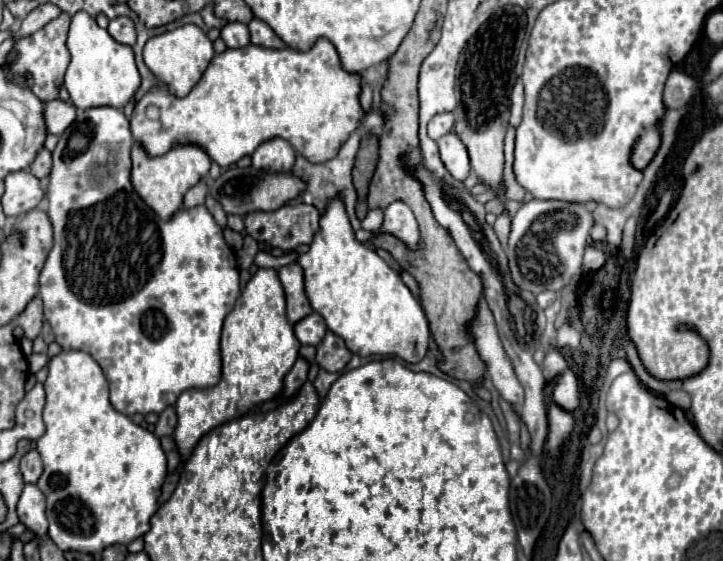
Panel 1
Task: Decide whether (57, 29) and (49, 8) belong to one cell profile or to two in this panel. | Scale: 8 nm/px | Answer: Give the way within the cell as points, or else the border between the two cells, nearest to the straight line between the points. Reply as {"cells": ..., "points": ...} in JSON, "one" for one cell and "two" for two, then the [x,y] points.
{"cells":"two","points":[[14,40],[33,35],[35,31],[39,31],[41,27],[45,27],[53,19],[58,19],[62,12]]}

